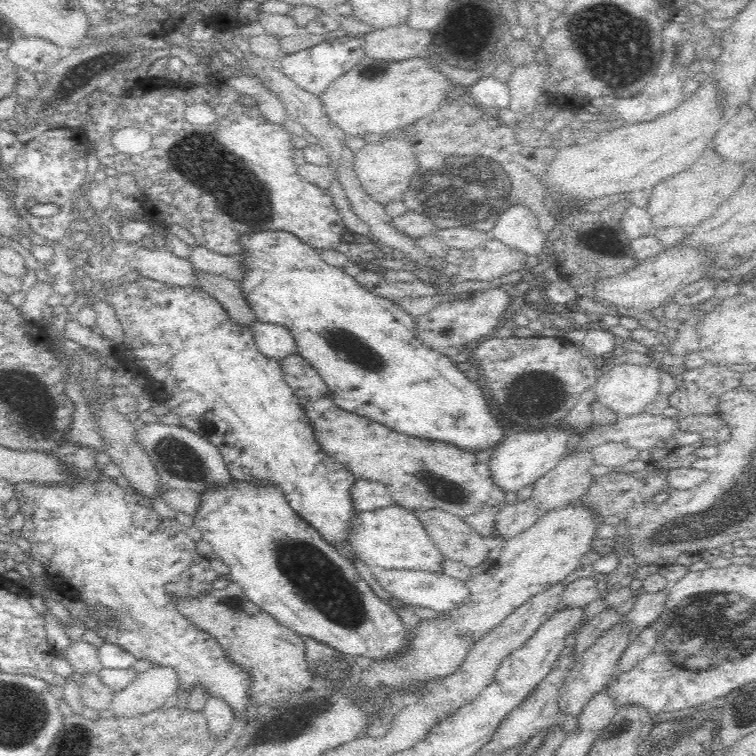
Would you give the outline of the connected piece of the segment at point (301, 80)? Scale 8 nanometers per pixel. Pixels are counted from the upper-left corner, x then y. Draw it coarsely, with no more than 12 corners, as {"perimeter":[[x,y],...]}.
{"perimeter":[[354,34],[280,60],[300,88],[321,95],[364,58]]}

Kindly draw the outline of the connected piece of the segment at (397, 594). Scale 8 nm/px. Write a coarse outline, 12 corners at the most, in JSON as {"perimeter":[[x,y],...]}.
{"perimeter":[[373,570],[401,605],[447,614],[471,600],[438,572]]}

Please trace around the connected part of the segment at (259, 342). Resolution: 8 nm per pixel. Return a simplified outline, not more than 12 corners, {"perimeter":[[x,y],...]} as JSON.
{"perimeter":[[257,321],[251,332],[257,350],[282,360],[297,353],[285,327]]}

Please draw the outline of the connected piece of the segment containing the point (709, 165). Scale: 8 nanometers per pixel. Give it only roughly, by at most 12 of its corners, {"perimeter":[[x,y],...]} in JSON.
{"perimeter":[[706,148],[658,184],[652,224],[698,226],[742,184],[744,168]]}

